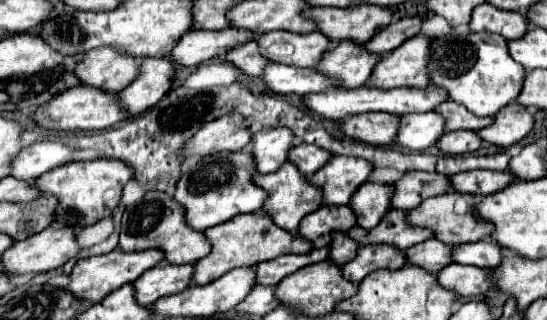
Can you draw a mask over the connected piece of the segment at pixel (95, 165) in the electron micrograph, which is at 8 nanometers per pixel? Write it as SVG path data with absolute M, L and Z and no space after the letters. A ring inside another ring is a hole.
M92 159L92 161L72 161L70 165L60 165L50 173L34 179L34 185L42 189L42 195L52 195L58 199L58 209L54 211L54 221L82 229L110 217L116 209L122 187L134 177L134 171L116 159Z

